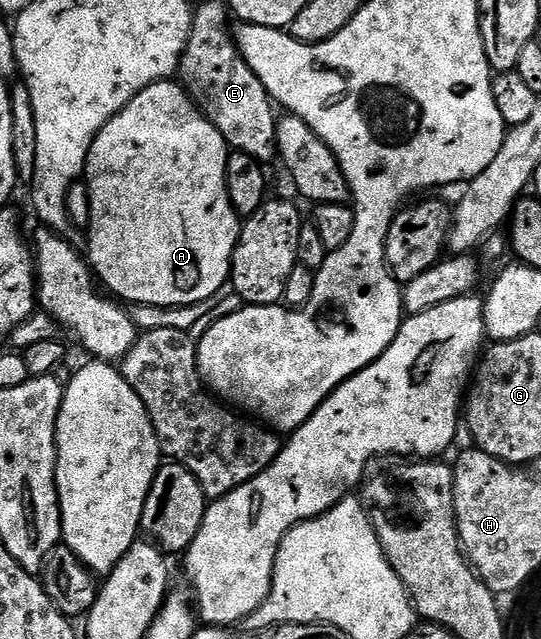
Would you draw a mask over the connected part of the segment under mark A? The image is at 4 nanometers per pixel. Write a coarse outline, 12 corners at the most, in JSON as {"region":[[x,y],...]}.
{"region":[[185,86],[95,135],[87,260],[114,298],[212,302],[242,227]]}

